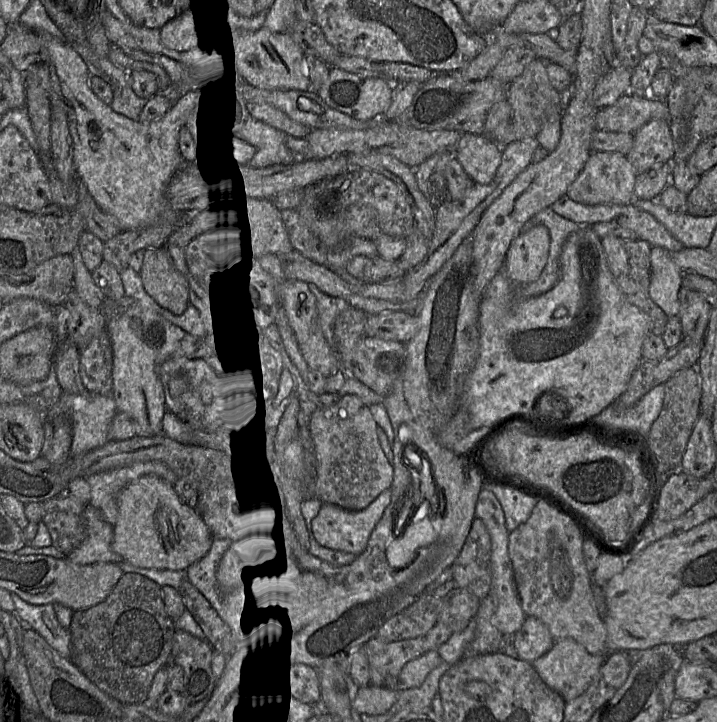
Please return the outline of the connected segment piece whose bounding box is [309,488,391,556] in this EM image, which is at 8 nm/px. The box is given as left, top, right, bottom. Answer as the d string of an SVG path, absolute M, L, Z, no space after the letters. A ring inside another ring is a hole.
M388 488L368 507L360 511L346 510L333 504L322 503L318 514L309 525L309 533L323 548L337 552L351 553L354 556L358 556L366 549L369 537L382 518L390 501L391 490Z

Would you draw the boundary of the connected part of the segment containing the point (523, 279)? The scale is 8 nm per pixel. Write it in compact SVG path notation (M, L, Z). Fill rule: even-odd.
M544 225L518 236L509 247L504 271L515 285L535 282L544 270L550 250L550 234Z

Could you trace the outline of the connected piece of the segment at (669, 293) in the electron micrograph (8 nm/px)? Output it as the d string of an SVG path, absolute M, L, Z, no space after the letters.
M652 246L650 263L650 297L669 317L678 316L682 273L673 262L671 252L660 246Z

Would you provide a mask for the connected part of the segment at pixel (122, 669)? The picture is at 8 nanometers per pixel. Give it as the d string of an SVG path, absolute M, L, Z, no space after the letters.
M138 573L123 574L108 597L85 610L75 611L70 625L72 663L99 689L122 704L147 701L157 671L170 664L176 622L168 614L163 586Z

